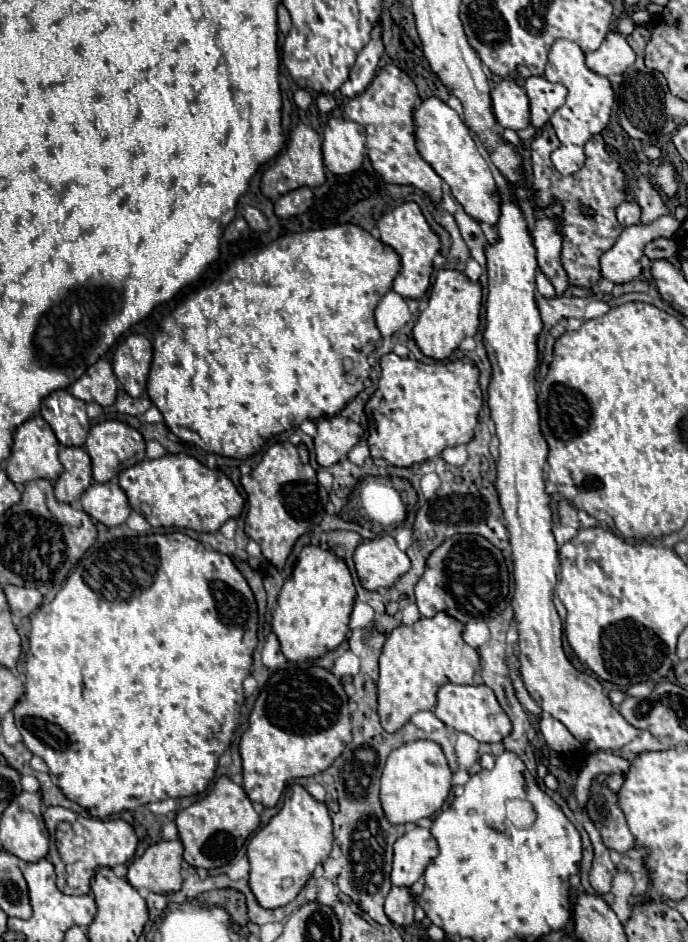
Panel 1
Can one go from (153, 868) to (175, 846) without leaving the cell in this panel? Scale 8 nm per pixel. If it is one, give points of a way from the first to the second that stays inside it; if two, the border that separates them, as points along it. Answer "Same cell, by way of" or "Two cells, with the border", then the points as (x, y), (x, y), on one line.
Same cell, by way of (159, 861)

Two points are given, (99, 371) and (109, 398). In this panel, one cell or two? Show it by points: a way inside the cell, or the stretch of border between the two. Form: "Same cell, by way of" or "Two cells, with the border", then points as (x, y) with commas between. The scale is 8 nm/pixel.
Same cell, by way of (109, 384)

